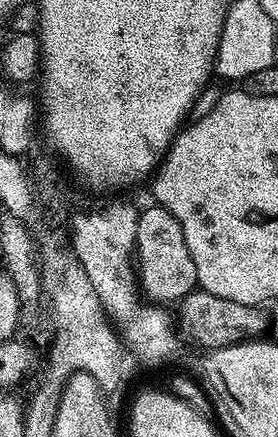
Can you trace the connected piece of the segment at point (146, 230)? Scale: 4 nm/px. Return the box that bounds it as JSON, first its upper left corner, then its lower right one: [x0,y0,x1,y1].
[134,205,197,305]

